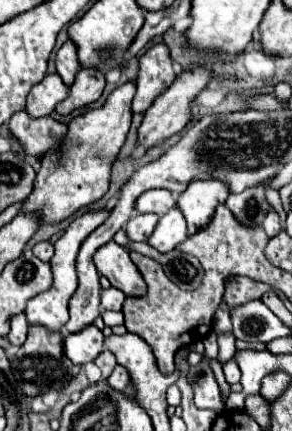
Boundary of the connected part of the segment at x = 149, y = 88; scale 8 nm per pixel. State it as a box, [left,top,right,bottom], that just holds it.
[132,45,176,113]

